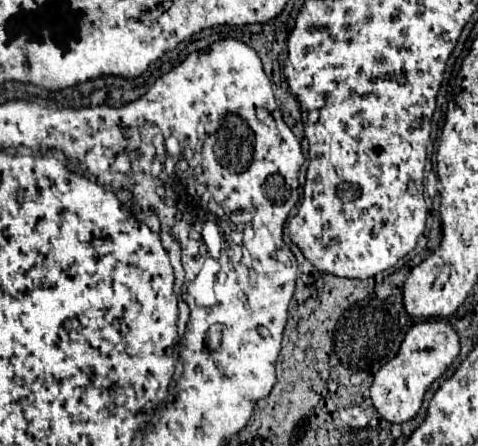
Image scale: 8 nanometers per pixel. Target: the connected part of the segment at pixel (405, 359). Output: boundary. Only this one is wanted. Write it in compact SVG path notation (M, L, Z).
M404 347L398 349L396 357L380 367L370 385L370 399L376 411L390 423L402 423L412 419L420 405L426 389L448 369L454 359L426 359L426 353L404 353Z

